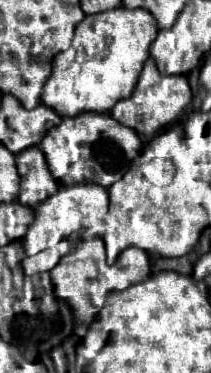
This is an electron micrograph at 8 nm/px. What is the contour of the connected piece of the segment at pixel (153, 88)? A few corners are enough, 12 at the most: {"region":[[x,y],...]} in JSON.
{"region":[[149,58],[111,116],[151,138],[191,102],[187,78]]}

